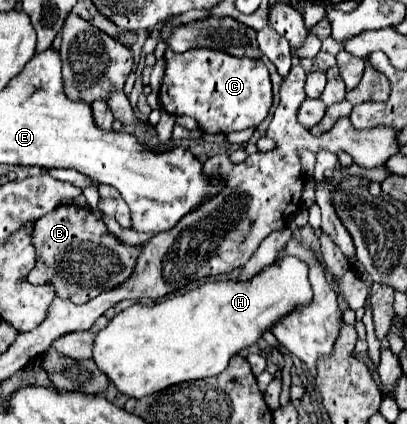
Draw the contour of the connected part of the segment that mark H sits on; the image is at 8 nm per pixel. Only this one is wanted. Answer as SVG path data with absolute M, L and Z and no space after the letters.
M289 256L277 264L271 264L249 282L207 282L183 296L169 296L151 306L129 306L97 332L93 342L93 360L119 392L129 398L143 398L179 382L221 374L227 368L231 356L255 344L261 334L269 330L273 322L281 320L283 314L291 312L291 308L297 304L309 304L311 296L313 292L307 278L307 264Z

